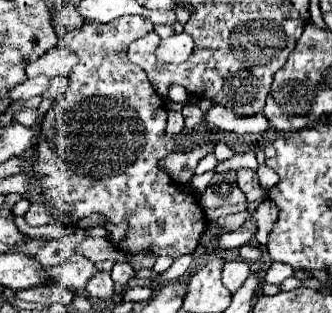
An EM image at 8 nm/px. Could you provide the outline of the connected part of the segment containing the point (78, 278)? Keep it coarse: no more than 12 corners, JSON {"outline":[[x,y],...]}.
{"outline":[[84,255],[48,267],[48,275],[72,293],[82,291],[94,273]]}

